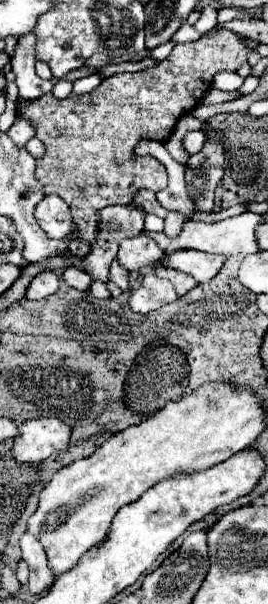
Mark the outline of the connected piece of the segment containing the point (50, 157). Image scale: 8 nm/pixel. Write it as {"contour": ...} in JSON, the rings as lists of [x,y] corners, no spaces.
{"contour":[[[220,31],[196,43],[174,47],[168,59],[154,69],[106,77],[108,89],[104,79],[94,91],[84,95],[70,93],[66,99],[56,99],[52,93],[46,93],[34,101],[20,101],[20,105],[16,105],[16,113],[34,125],[36,137],[46,149],[44,155],[36,159],[36,179],[42,183],[44,193],[56,193],[68,203],[74,229],[82,241],[96,241],[100,209],[132,203],[140,189],[154,193],[166,189],[166,167],[150,155],[136,157],[134,147],[142,139],[168,141],[184,111],[196,107],[196,101],[184,105],[184,97],[172,93],[172,89],[184,93],[194,91],[202,99],[206,91],[204,85],[212,85],[212,77],[218,71],[236,71],[248,53],[252,53],[252,49],[244,45],[242,37]]]}

